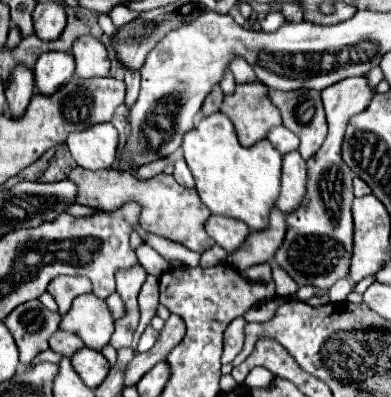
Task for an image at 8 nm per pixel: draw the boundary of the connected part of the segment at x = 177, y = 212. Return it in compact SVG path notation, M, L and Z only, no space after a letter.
M73 168L69 180L79 188L79 196L75 198L75 202L79 202L83 206L115 210L129 200L137 200L141 204L139 224L145 230L149 230L157 236L165 236L169 240L181 242L183 246L195 250L195 252L203 252L215 244L205 234L205 222L211 216L211 212L199 200L197 190L195 188L191 188L191 190L183 188L169 174L157 174L149 180L137 180L135 176L131 176L123 170L115 170L115 168L95 170L95 172L85 170L85 168Z

